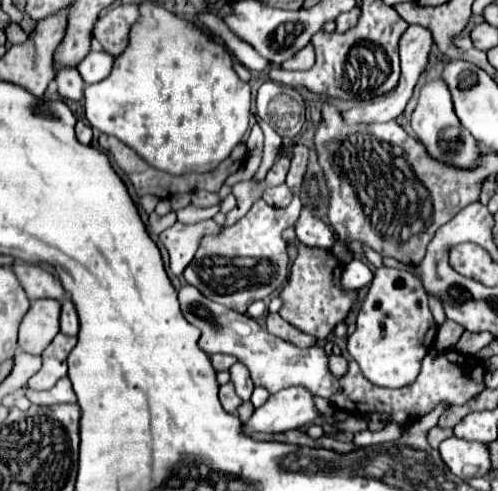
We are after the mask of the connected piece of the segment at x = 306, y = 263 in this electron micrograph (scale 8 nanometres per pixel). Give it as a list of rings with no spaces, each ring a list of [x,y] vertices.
[[[294,227],[286,229],[283,238],[287,243],[296,244],[297,259],[291,265],[289,281],[281,291],[281,299],[285,301],[285,305],[279,311],[279,315],[299,331],[323,341],[333,331],[333,327],[347,317],[353,301],[357,299],[357,293],[341,291],[341,275],[339,275],[341,267],[339,261],[327,249],[313,249],[303,245],[298,240]]]

